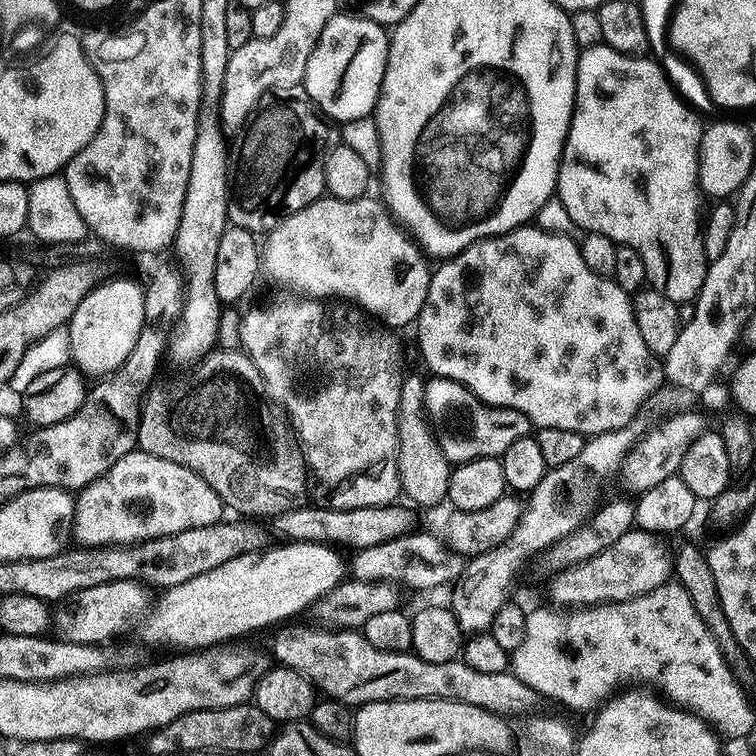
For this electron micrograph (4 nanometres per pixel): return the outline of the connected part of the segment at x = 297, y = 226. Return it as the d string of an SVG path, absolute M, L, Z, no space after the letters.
M365 194L353 200L339 200L333 196L325 195L323 198L310 202L302 210L290 214L278 227L267 233L262 244L262 272L265 277L269 276L276 284L289 288L292 294L300 298L311 298L321 302L347 302L355 307L363 308L369 316L375 318L381 325L389 329L404 328L415 325L418 314L422 310L422 302L426 302L426 290L430 275L429 261L424 254L402 233L398 224L392 219L391 213L384 207L379 199L371 200L371 195Z

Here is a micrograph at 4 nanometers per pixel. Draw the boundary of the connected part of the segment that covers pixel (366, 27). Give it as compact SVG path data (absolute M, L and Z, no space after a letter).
M337 14L326 22L326 30L322 30L310 62L306 62L302 81L316 107L332 122L371 117L375 113L388 61L390 36L385 25L359 14L351 15Z

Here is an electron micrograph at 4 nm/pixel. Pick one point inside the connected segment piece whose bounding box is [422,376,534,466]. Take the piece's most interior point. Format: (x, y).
(464, 428)

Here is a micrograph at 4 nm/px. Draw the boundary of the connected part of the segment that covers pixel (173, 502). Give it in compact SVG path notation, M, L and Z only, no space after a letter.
M133 450L118 458L118 462L114 462L114 466L106 470L106 474L79 489L75 502L72 536L79 543L77 545L85 548L141 544L154 538L178 534L182 530L219 524L226 516L226 506L201 476L194 474L186 466L178 466L178 462L166 462L166 458L154 458L154 454L139 450Z

